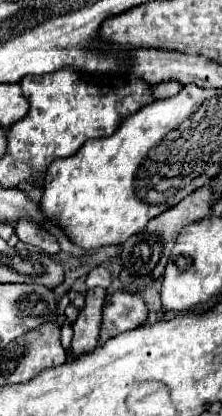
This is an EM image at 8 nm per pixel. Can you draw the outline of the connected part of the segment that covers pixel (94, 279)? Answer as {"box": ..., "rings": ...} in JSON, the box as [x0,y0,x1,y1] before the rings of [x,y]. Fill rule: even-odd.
{"box":[85,266,111,290],"rings":[[[95,266],[95,268],[87,274],[85,284],[87,284],[87,290],[91,290],[91,288],[95,288],[95,286],[107,288],[107,286],[111,284],[111,274],[109,274],[109,270],[103,268],[103,266]]]}

